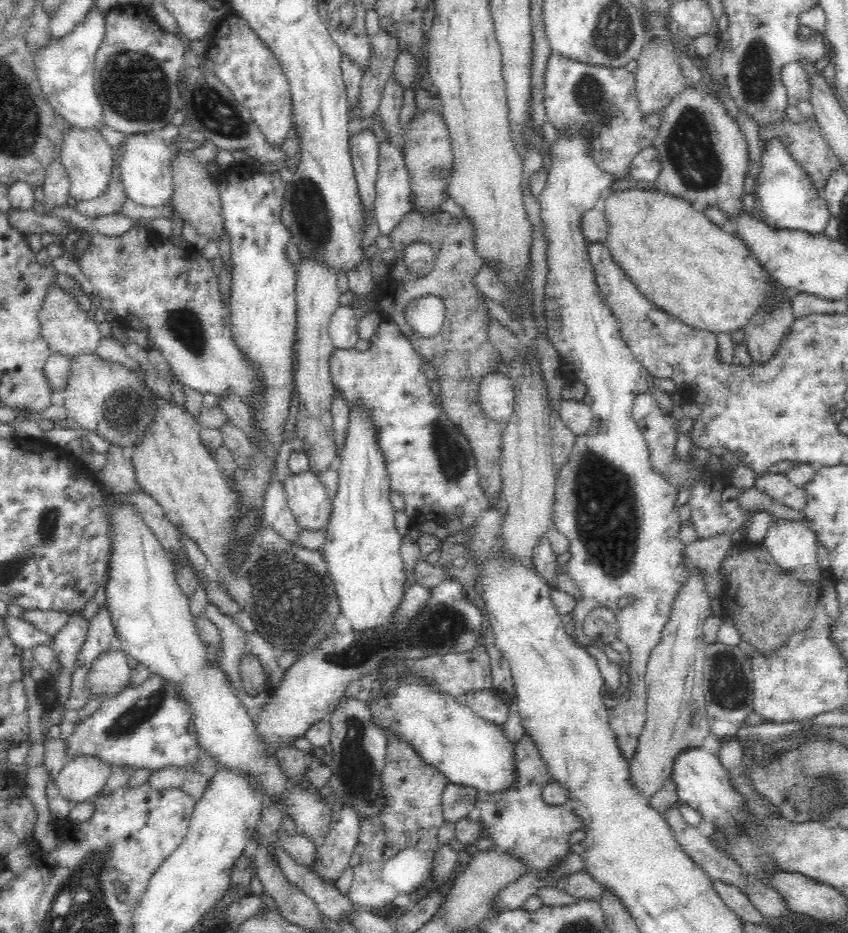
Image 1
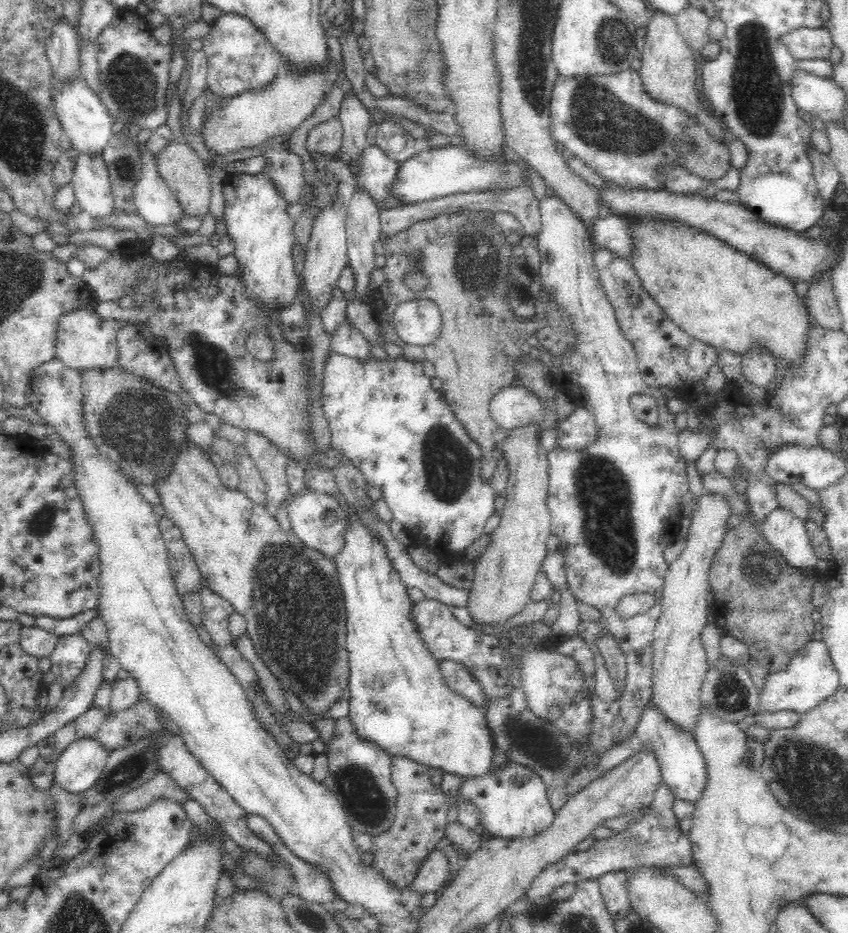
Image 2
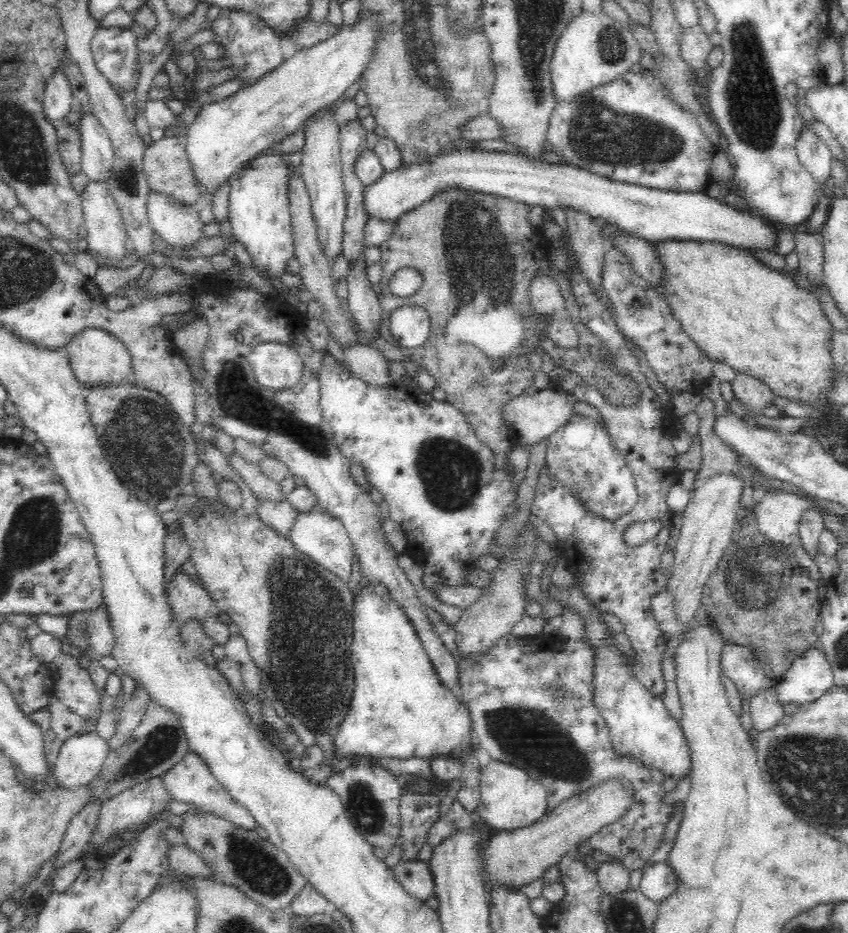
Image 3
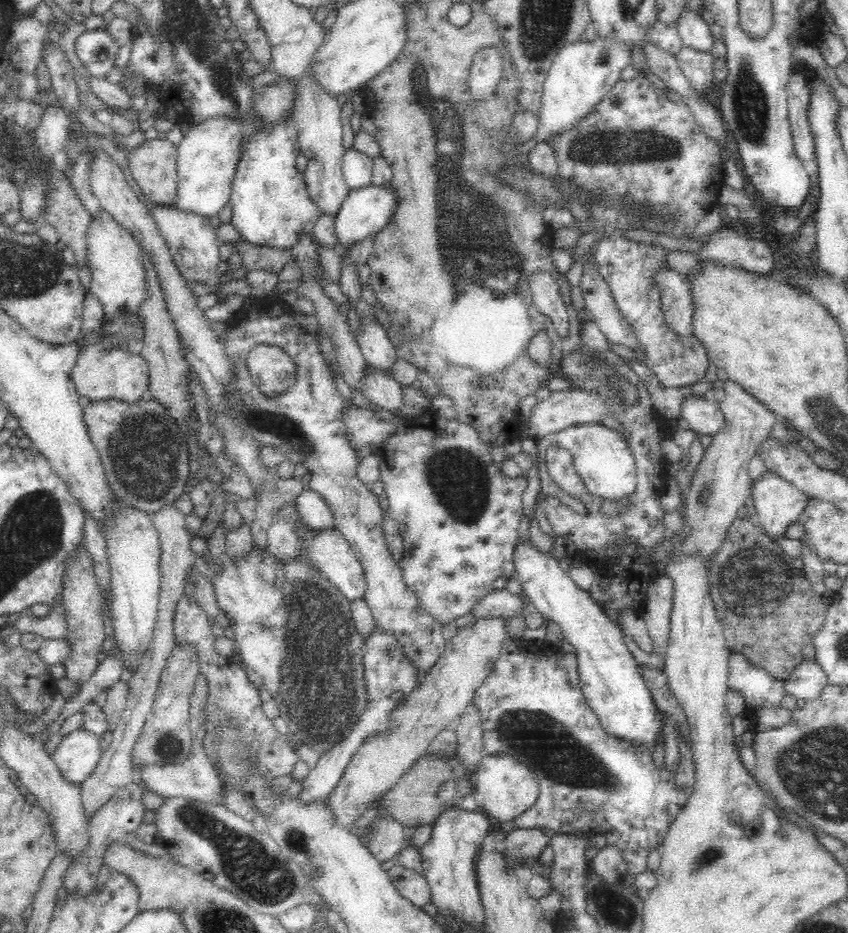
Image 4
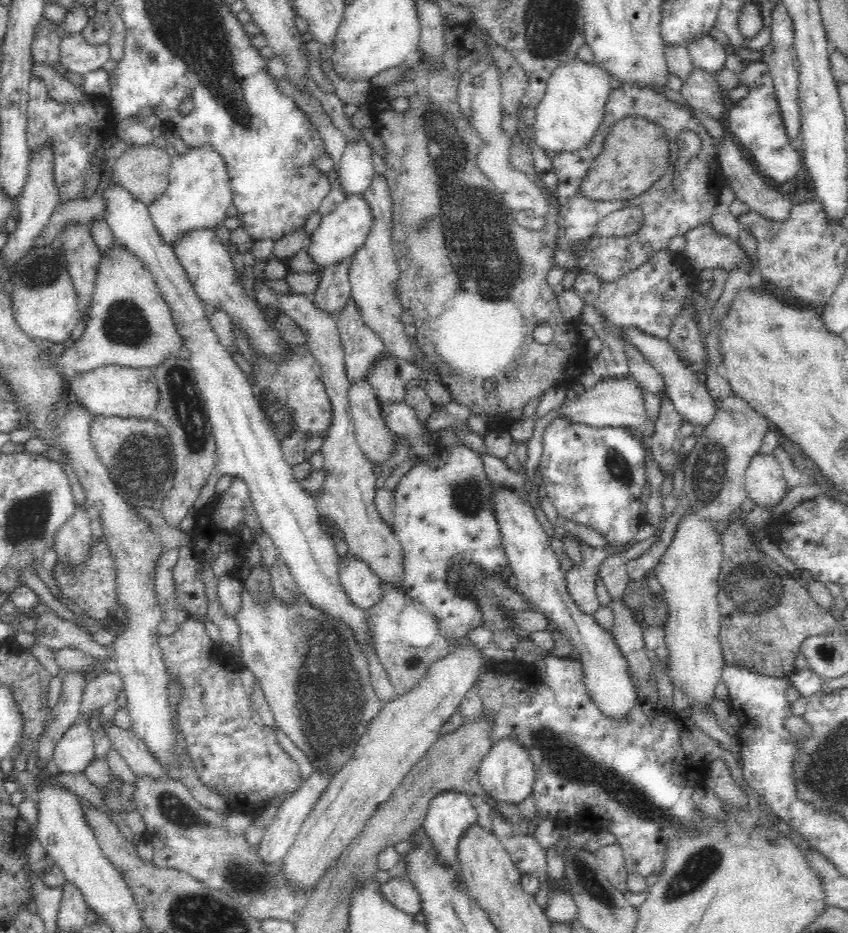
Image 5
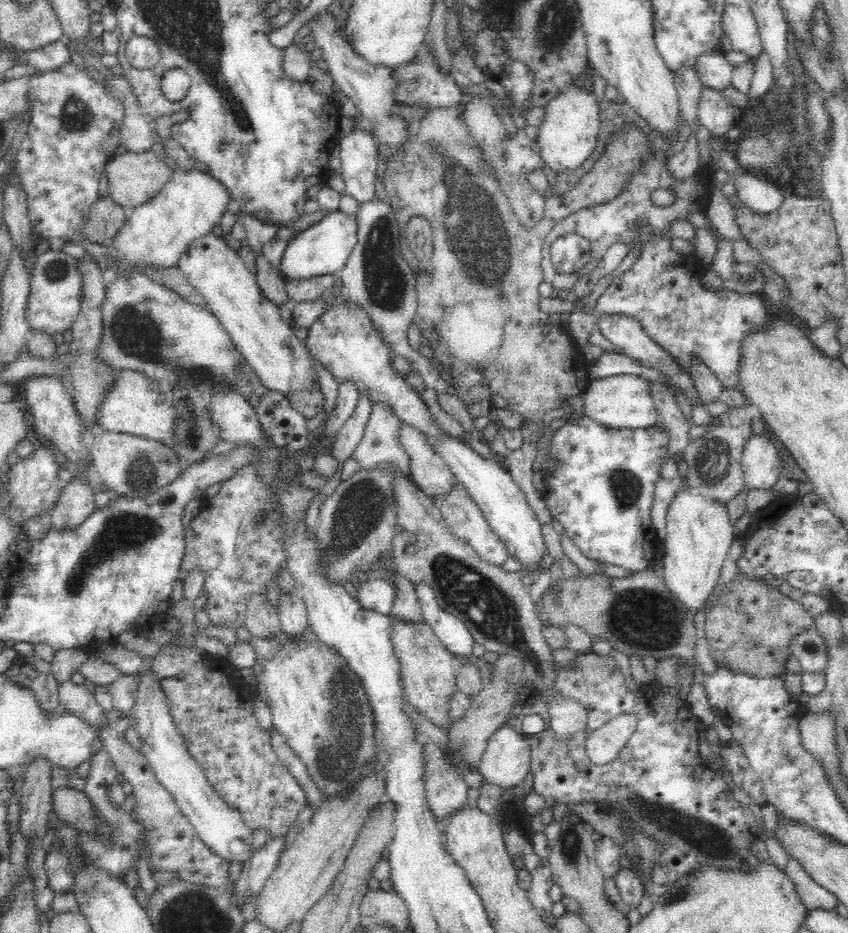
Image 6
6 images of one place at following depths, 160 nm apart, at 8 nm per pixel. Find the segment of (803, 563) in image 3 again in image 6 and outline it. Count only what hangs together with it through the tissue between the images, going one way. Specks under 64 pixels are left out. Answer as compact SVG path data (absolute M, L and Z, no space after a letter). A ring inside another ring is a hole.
M753 435L742 457L747 490L771 490L780 478L781 460L769 438Z

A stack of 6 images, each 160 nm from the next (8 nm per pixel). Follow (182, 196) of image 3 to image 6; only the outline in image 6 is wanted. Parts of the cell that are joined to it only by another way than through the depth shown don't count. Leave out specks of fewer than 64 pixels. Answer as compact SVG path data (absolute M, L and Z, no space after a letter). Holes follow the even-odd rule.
M121 150L106 162L105 171L112 200L127 211L154 198L164 188L166 182L170 181L171 176L170 167L166 165L164 157L154 154L151 150L141 153Z

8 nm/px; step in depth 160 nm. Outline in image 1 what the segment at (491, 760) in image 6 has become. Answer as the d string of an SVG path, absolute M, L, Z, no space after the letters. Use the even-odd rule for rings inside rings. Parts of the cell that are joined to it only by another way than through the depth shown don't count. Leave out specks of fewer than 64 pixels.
M524 734L518 742L515 743L514 757L516 757L516 766L518 769L518 784L516 788L510 788L505 793L500 794L484 794L477 792L475 805L477 808L476 817L482 820L486 832L493 838L496 849L500 853L507 853L514 858L516 862L522 865L526 874L536 874L540 883L546 882L547 879L554 878L554 874L559 870L570 856L573 854L569 841L569 836L581 828L582 821L572 814L564 805L552 806L546 804L541 797L542 787L550 781L547 777L547 770L540 753L536 748L535 742Z

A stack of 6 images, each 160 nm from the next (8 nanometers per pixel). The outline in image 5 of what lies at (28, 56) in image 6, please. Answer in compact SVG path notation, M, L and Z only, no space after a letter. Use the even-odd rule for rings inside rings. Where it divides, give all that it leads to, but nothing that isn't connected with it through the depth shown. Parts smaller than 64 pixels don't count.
M84 34L62 37L60 44L60 64L69 72L79 75L100 70L110 58L108 44L90 44Z

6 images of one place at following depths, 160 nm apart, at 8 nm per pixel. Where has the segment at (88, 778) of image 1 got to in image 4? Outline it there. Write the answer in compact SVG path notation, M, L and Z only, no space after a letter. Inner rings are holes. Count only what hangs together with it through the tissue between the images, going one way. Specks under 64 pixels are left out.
M81 727L63 737L52 761L64 780L80 785L96 770L102 753L98 736Z

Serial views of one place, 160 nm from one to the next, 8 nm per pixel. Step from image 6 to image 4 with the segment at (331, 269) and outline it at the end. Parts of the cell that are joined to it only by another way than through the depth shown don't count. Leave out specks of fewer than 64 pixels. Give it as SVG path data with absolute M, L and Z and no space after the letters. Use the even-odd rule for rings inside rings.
M388 182L386 184L371 184L365 187L352 189L348 192L346 200L342 202L341 209L338 210L338 216L334 220L333 232L338 235L338 246L348 243L354 244L382 230L390 220L392 220L400 204L400 195L396 187Z

